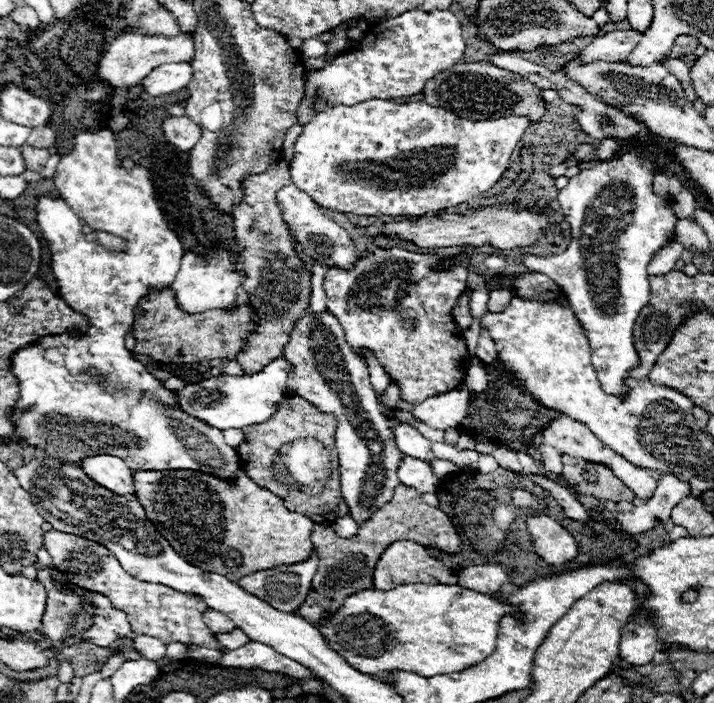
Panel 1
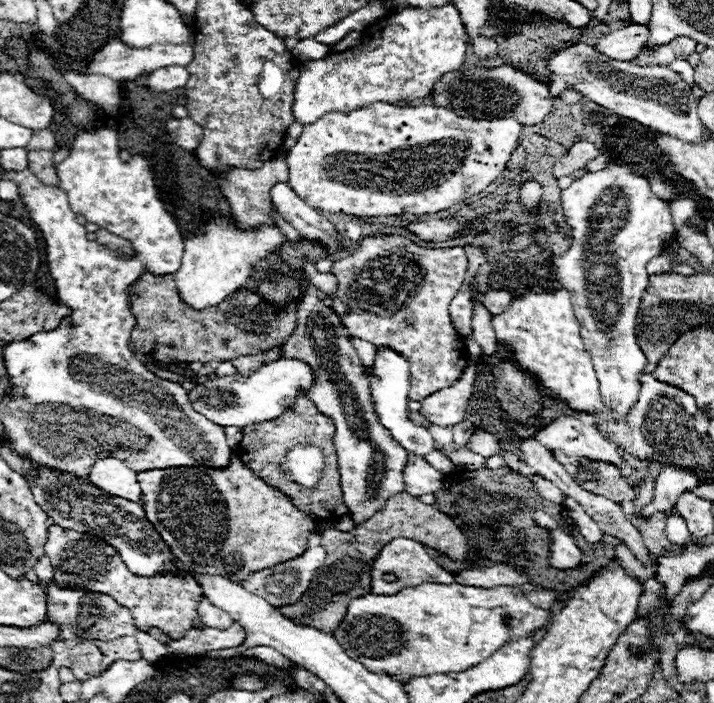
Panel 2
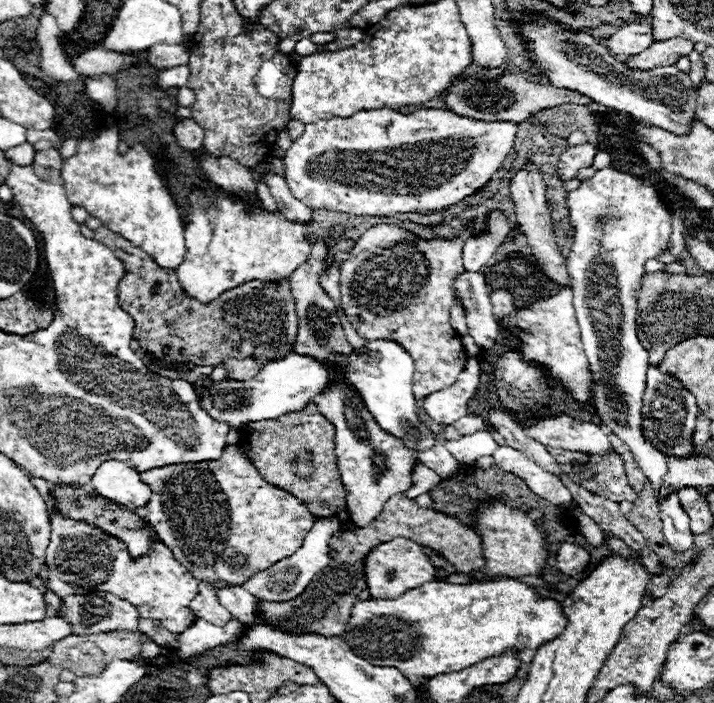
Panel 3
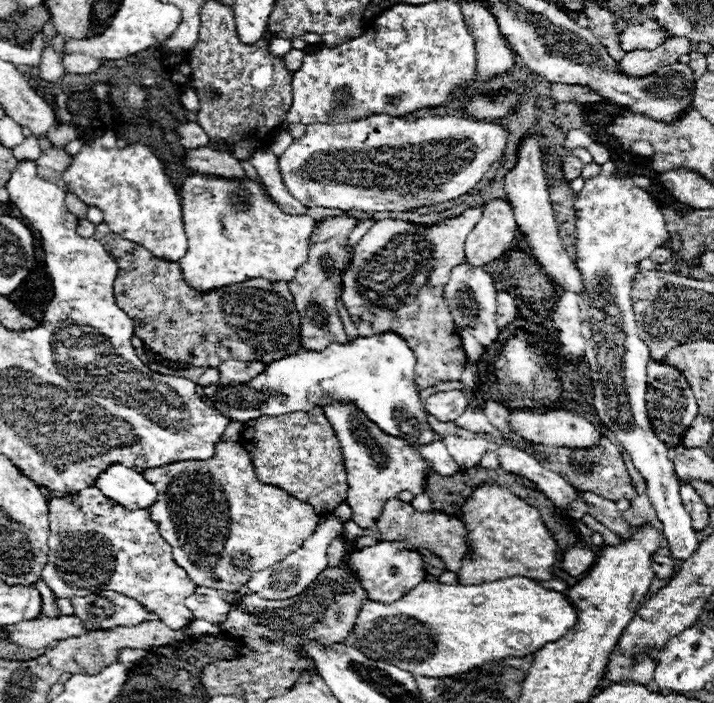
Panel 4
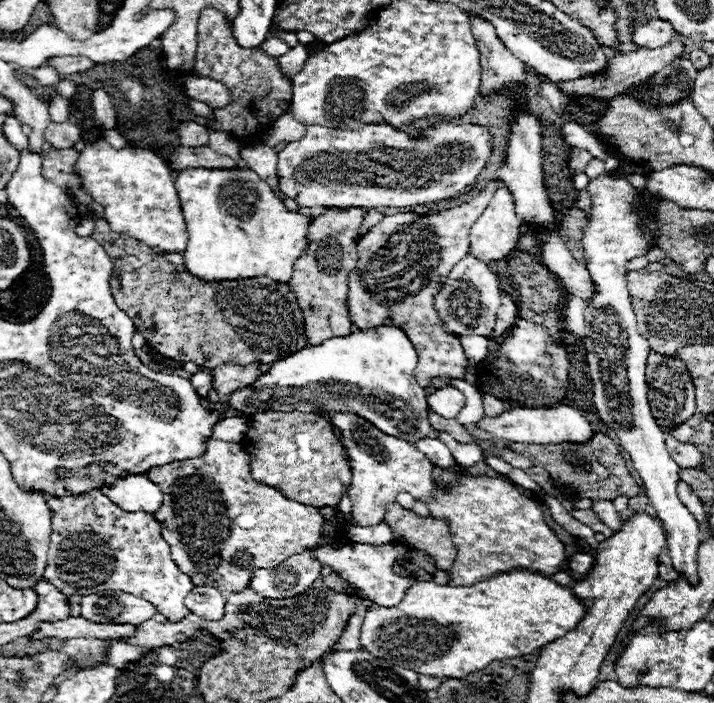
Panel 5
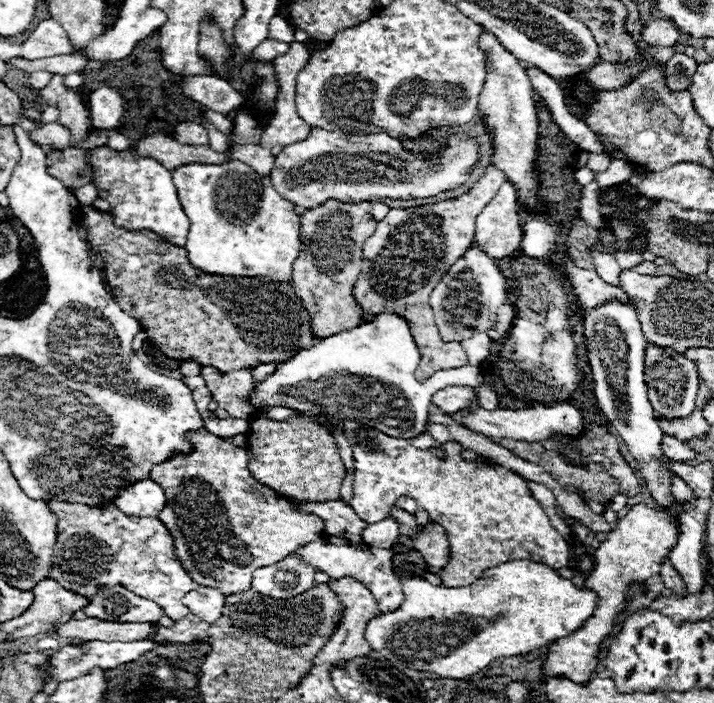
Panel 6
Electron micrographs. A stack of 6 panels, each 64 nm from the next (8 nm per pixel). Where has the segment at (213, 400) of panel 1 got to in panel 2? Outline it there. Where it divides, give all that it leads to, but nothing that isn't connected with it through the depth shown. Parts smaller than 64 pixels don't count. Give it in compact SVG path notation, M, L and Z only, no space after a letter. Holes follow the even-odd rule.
M278 358L270 364L264 364L248 378L224 376L198 384L194 390L190 390L190 400L196 412L204 414L208 420L220 426L244 428L248 424L274 420L282 412L290 410L296 404L296 398L302 396L302 390L310 388L312 382L314 382L314 372L306 362L292 358Z

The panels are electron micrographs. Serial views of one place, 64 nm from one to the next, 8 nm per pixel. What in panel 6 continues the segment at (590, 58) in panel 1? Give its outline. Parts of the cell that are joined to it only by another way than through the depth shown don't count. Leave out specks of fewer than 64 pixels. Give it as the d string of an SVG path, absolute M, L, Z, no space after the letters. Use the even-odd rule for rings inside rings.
M658 18L658 20L648 22L648 26L642 30L642 40L650 46L670 48L680 40L680 30L674 22Z

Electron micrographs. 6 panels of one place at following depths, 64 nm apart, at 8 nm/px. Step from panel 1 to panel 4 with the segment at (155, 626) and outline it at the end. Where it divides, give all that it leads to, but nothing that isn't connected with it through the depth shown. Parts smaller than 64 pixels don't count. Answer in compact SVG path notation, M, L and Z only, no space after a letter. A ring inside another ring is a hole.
M98 488L50 498L50 552L42 580L56 590L58 598L86 596L114 590L140 600L170 628L182 628L192 620L184 600L196 584L172 560L172 548L162 540L148 510L114 506Z

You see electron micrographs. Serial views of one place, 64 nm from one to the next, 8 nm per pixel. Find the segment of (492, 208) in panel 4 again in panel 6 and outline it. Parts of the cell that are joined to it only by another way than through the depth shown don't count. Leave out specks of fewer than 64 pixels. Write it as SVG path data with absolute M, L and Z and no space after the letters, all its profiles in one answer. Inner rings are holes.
M508 180L500 186L500 192L484 208L484 212L476 220L476 236L478 242L488 256L506 258L512 252L520 250L522 244L522 224L516 206L516 188Z

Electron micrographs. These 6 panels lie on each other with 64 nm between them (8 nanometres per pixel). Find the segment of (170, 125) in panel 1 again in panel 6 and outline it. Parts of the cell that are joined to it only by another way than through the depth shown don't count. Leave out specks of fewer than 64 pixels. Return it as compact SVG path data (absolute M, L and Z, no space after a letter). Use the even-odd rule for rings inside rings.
M180 122L174 130L174 136L182 144L208 144L208 132L196 122Z

